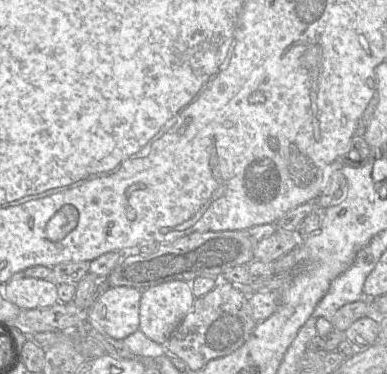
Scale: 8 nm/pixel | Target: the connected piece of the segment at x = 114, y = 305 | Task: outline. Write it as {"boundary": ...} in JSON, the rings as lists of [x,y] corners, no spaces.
{"boundary":[[[127,286],[104,287],[87,311],[87,326],[116,340],[139,330],[141,291]]]}

